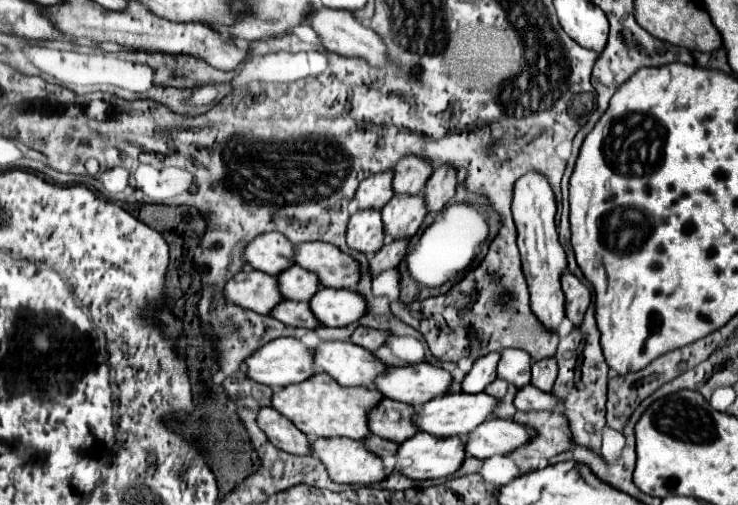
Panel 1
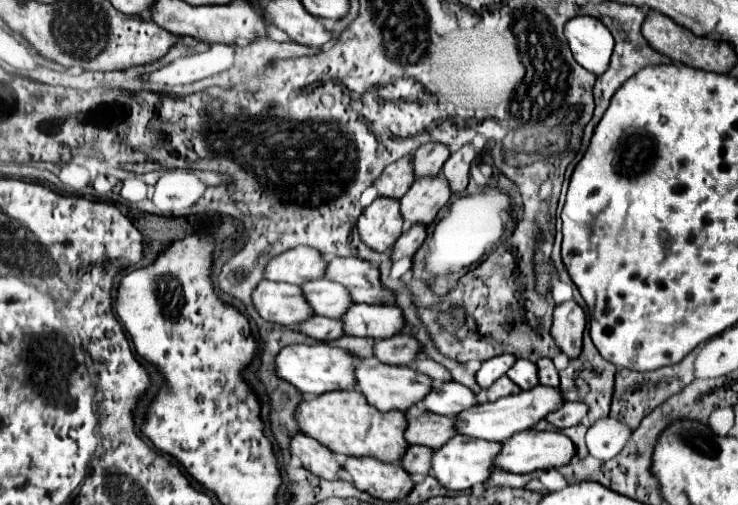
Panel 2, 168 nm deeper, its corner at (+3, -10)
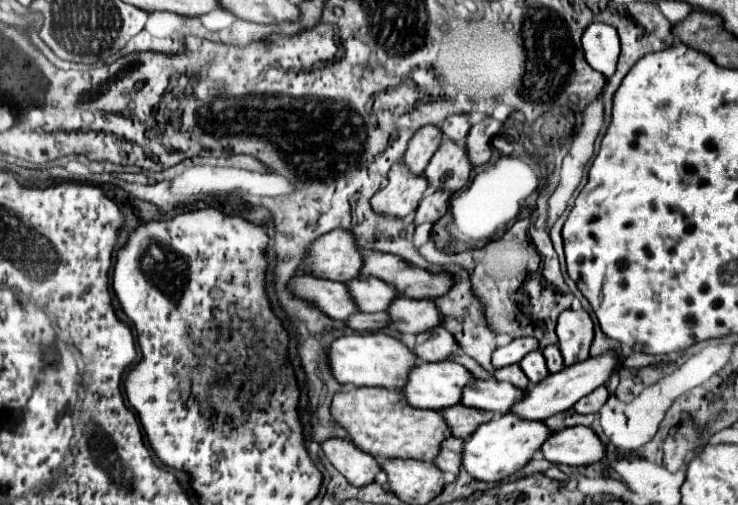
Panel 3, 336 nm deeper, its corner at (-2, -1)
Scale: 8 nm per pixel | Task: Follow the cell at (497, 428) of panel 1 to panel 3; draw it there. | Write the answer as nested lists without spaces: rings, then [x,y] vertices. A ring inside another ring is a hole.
[[[573,426],[547,438],[547,442],[541,446],[541,452],[543,458],[553,464],[589,466],[601,462],[601,458],[607,454],[607,448],[591,428]]]

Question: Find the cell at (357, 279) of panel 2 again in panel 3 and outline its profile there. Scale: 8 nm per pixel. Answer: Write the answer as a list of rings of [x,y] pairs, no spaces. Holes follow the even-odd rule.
[[[367,254],[363,276],[377,276],[393,284],[407,298],[439,298],[453,288],[449,272],[427,272],[395,254]]]

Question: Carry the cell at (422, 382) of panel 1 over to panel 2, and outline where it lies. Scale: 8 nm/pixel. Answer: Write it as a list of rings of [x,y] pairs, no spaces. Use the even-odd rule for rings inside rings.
[[[446,381],[446,383],[434,383],[432,391],[418,405],[424,407],[426,411],[450,417],[476,403],[478,403],[476,395],[468,387],[454,381]]]

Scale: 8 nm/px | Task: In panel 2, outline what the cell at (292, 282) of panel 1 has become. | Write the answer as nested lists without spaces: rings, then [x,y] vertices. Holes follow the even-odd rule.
[[[328,279],[302,283],[300,289],[304,291],[304,299],[308,299],[308,305],[316,315],[336,319],[352,305],[348,291],[342,285]]]

